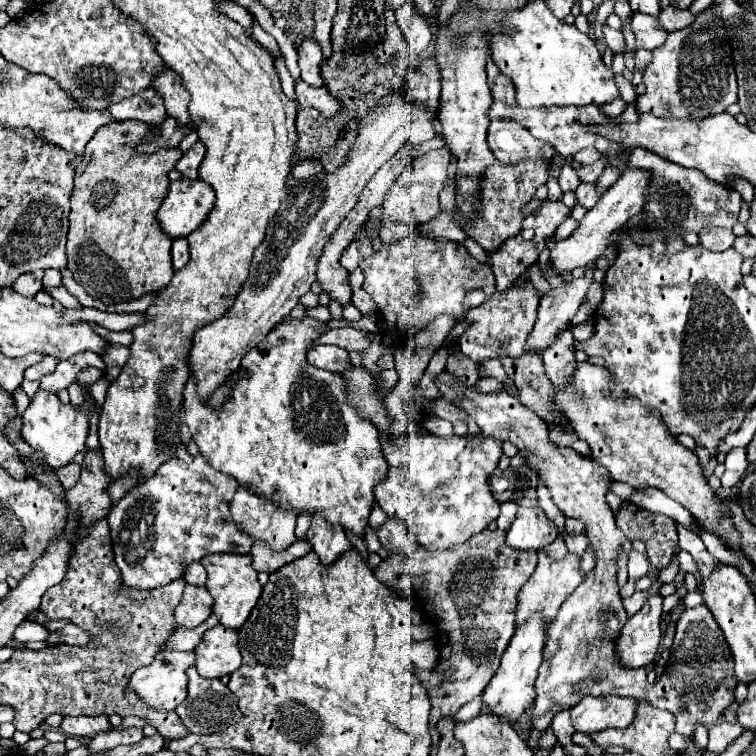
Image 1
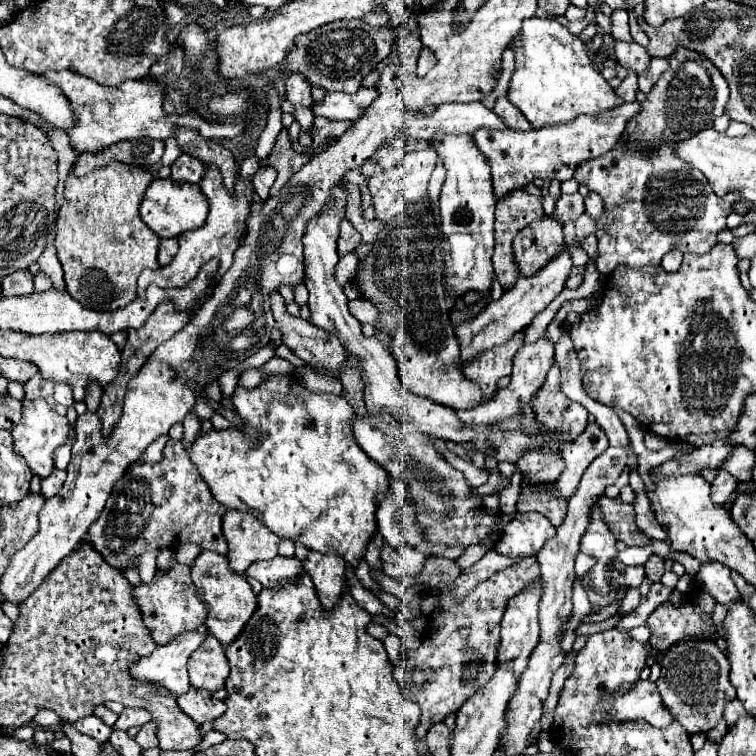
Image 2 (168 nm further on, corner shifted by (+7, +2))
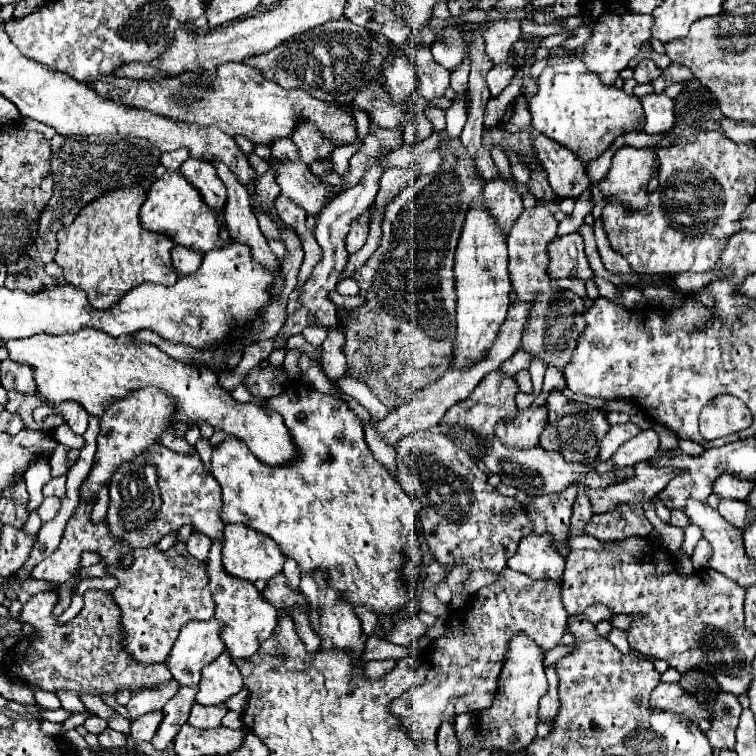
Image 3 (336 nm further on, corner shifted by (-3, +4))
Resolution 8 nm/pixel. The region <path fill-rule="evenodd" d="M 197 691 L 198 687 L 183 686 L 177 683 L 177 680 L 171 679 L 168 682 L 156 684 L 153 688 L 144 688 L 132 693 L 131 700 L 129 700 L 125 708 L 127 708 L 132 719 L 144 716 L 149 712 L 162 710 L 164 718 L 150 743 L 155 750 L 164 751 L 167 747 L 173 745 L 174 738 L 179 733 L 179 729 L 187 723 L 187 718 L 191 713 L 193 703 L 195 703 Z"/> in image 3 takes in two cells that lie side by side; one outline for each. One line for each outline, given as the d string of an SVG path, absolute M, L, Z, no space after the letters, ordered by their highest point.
M171 679L168 682L156 684L153 688L140 689L132 693L131 700L129 700L127 711L132 719L138 716L144 716L149 712L162 710L165 704L177 694L180 684L177 680Z
M180 685L177 694L162 708L163 720L150 743L155 750L171 747L181 726L187 723L198 687Z

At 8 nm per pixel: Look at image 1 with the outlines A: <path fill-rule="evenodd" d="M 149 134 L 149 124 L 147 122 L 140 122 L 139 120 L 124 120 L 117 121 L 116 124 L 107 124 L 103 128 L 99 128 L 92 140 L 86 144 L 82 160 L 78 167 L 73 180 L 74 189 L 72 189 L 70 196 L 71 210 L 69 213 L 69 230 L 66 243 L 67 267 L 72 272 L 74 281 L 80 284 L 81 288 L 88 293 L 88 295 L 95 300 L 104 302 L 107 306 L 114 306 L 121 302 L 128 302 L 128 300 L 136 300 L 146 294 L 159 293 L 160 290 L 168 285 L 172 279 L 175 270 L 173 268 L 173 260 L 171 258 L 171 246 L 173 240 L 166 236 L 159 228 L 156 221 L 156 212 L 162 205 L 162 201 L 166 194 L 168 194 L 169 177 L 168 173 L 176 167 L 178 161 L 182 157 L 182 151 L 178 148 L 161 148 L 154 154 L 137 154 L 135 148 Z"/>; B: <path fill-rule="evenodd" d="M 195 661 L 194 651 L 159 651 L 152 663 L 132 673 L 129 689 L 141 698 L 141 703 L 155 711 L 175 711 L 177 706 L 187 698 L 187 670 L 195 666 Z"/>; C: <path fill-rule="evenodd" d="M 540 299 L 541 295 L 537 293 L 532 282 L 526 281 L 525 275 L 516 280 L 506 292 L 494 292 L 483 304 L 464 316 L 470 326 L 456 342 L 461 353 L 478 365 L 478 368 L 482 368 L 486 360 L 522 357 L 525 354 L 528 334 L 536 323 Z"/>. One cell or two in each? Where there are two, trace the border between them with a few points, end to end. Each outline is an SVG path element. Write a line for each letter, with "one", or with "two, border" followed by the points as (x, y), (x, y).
A: one
B: one
C: one

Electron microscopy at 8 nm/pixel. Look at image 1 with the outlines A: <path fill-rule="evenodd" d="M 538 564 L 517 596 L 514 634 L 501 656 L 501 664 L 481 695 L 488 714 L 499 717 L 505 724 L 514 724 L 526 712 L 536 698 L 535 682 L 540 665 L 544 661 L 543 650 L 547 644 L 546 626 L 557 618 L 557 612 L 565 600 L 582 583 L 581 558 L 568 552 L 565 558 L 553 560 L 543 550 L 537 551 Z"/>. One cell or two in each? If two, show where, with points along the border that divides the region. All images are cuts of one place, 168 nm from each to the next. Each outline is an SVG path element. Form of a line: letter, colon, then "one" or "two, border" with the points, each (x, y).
A: two, border (546, 625), (542, 620), (542, 616), (538, 612), (534, 612), (519, 626), (515, 627)

